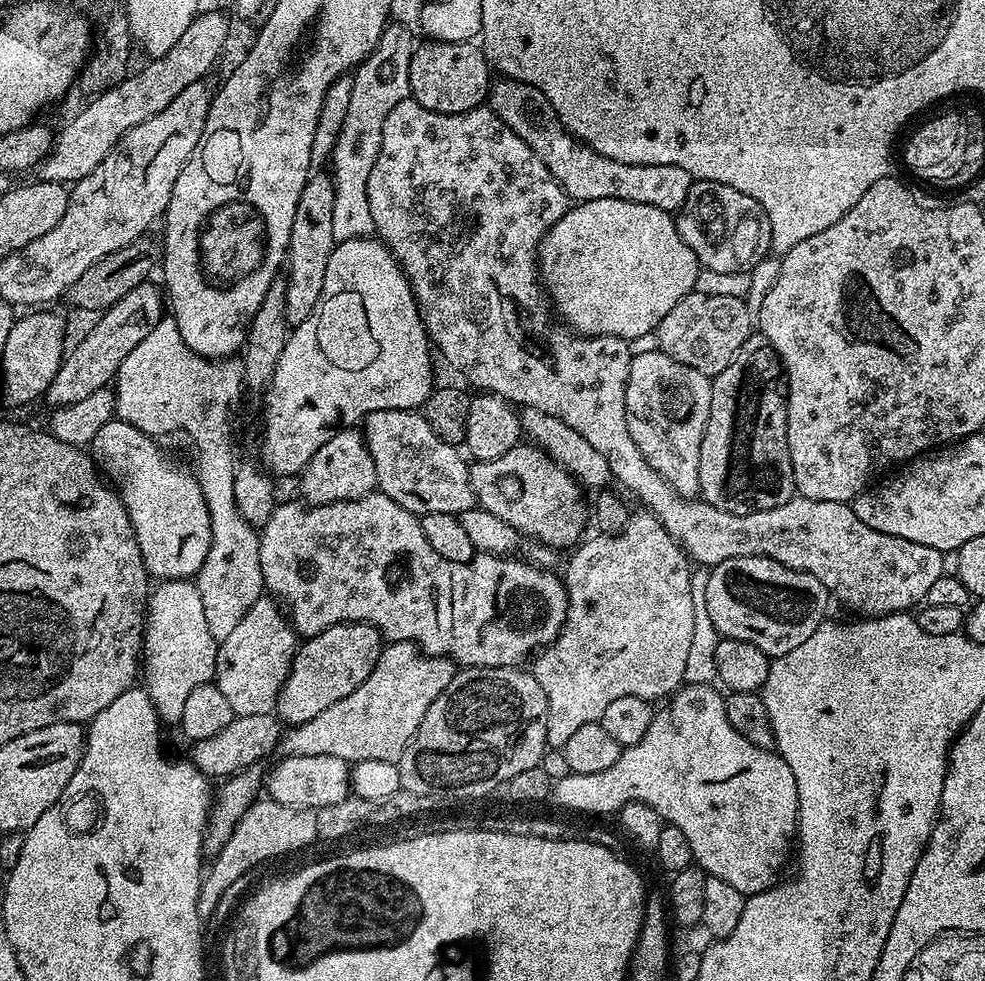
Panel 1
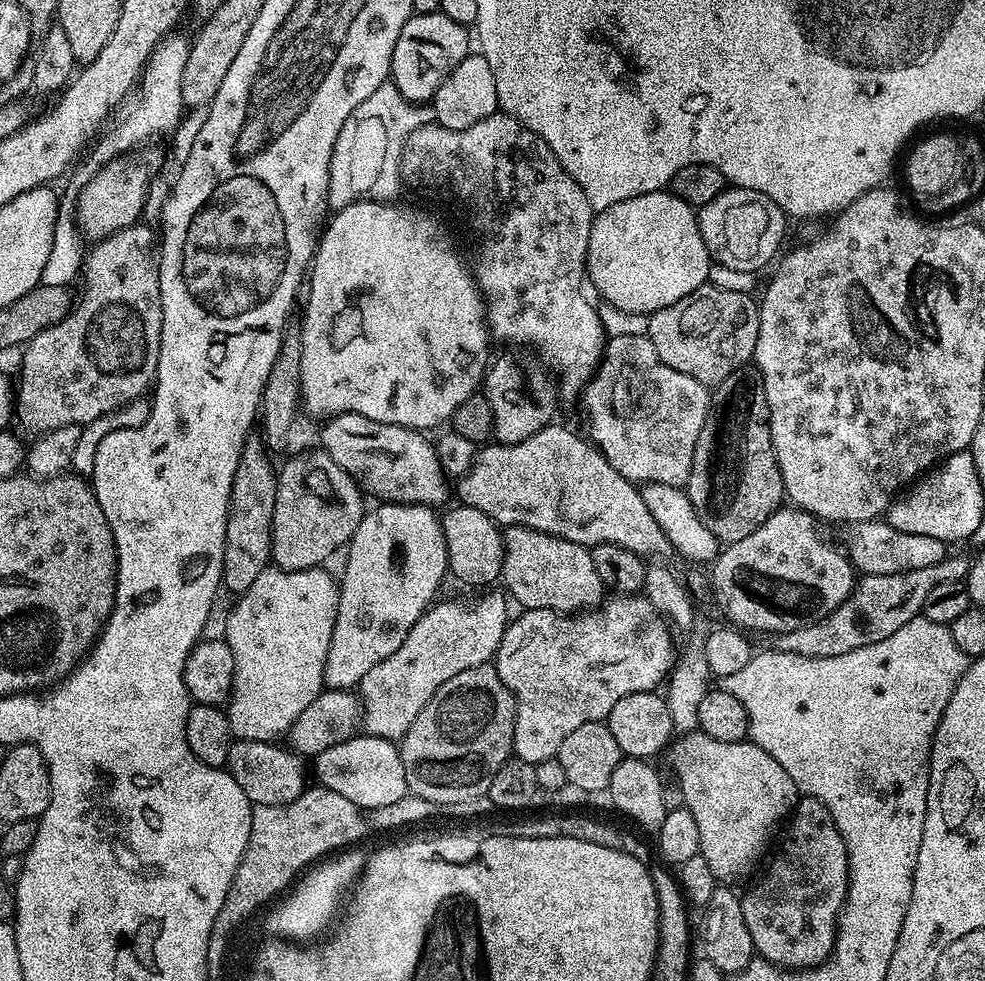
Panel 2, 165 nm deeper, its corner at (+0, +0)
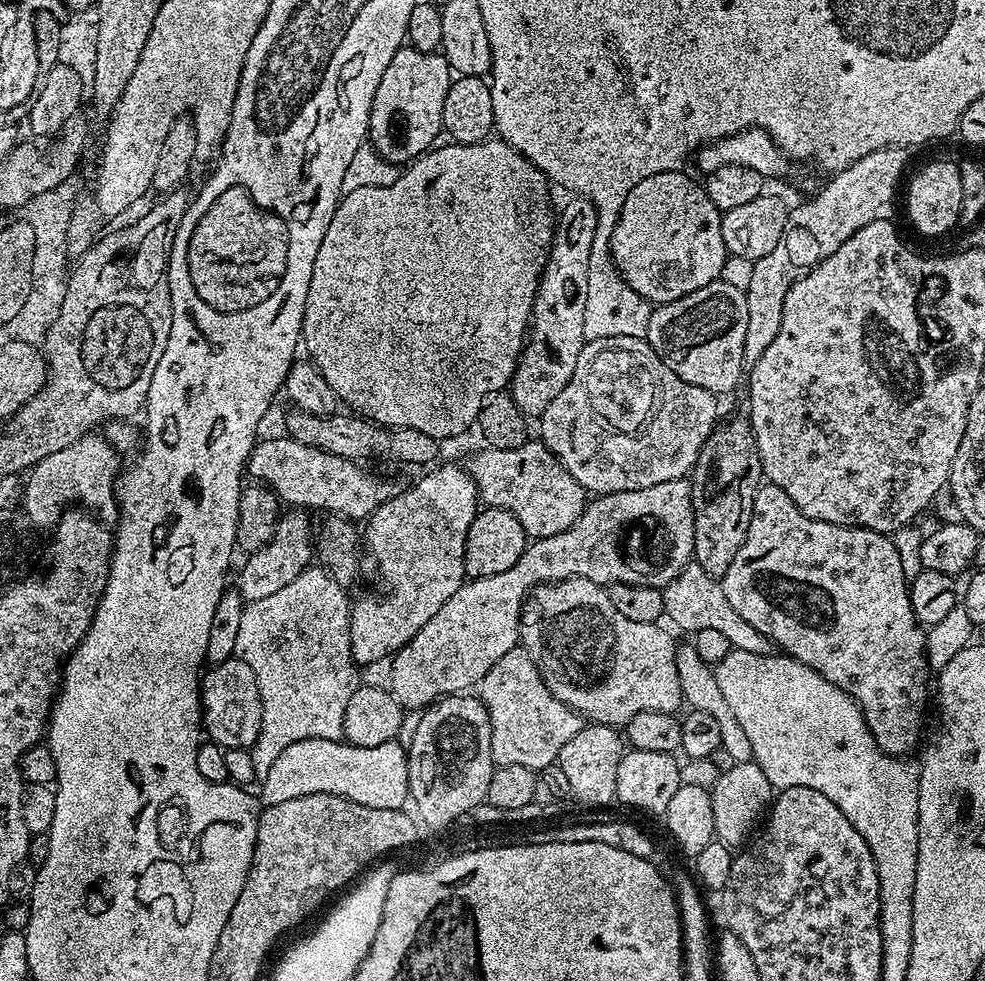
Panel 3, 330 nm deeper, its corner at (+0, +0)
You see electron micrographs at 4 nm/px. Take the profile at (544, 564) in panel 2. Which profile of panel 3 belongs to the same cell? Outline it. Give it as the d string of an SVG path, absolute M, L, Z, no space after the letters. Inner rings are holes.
M570 578L569 580L558 580L553 584L538 584L528 593L524 604L520 607L520 635L519 643L530 654L534 666L540 672L541 678L546 682L550 694L558 698L566 706L570 706L579 712L581 717L587 718L594 724L610 724L613 726L627 726L630 718L639 712L671 712L677 711L676 707L682 704L679 688L678 667L675 665L677 642L672 641L672 636L666 629L660 628L659 623L647 624L646 622L633 622L618 614L614 610L614 602L610 602L607 591L601 585L590 582L586 578Z

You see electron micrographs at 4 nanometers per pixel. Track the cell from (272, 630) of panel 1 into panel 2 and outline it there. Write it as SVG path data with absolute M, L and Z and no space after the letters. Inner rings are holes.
M269 566L258 574L250 590L239 593L236 605L224 624L223 639L234 654L232 695L226 711L230 730L236 740L279 741L318 694L325 691L324 671L326 654L330 654L330 640L334 638L334 622L338 618L340 589L337 577L327 572L327 567L287 572Z

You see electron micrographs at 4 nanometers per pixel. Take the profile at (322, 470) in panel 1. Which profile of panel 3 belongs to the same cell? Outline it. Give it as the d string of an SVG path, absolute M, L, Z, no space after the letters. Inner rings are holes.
M304 510L287 511L275 528L274 538L262 546L262 550L251 553L240 568L238 591L245 602L267 598L282 590L282 586L294 582L298 574L305 571L314 558L314 524L308 521L309 513Z

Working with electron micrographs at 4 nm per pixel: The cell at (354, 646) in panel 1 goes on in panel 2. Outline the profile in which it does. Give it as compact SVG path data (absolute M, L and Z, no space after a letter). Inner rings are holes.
M387 502L381 503L379 506L381 508L376 508L373 512L372 509L365 511L362 522L358 522L358 530L354 530L351 540L346 545L348 561L344 564L344 577L341 575L338 580L338 587L340 589L338 618L334 622L334 638L330 640L330 654L326 654L324 682L328 688L355 689L362 682L362 678L366 678L366 674L370 674L371 668L378 666L378 662L386 662L386 658L390 658L390 654L394 654L394 650L398 650L398 646L402 646L402 642L406 642L406 634L410 634L414 622L418 622L418 618L422 618L422 614L432 607L434 601L437 599L436 591L439 590L440 583L443 582L444 576L446 580L446 577L449 575L446 538L442 534L440 516L435 507Z

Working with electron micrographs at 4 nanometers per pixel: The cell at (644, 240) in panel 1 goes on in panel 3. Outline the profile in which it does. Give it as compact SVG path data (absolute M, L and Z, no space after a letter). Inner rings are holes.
M684 170L663 172L662 174L654 174L654 178L646 178L646 182L638 182L638 186L634 186L634 190L630 190L630 194L626 194L626 202L622 206L618 222L614 226L612 257L616 263L616 269L622 274L622 278L626 278L626 282L634 290L638 290L638 294L642 294L642 298L646 298L656 306L674 302L694 290L702 290L702 286L706 286L710 282L719 280L724 260L729 256L726 250L726 242L722 240L722 213L720 209L714 206L714 202L710 202L707 187L703 183L695 184L686 173L687 171Z

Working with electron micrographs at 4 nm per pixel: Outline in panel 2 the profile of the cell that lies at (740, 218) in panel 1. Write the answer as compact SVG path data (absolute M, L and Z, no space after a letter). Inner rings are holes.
M729 187L720 192L718 198L698 209L698 219L702 242L706 242L706 250L715 263L730 266L730 270L759 273L760 268L768 263L771 265L777 259L776 251L784 240L786 217L778 205L766 198L766 194L758 194L758 190Z

